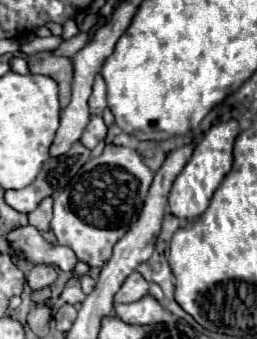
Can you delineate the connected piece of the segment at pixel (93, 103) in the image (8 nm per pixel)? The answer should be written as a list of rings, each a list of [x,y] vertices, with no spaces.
[[[98,75],[96,81],[94,81],[92,97],[90,97],[90,113],[102,115],[104,107],[106,107],[106,85],[104,85],[104,79]]]

